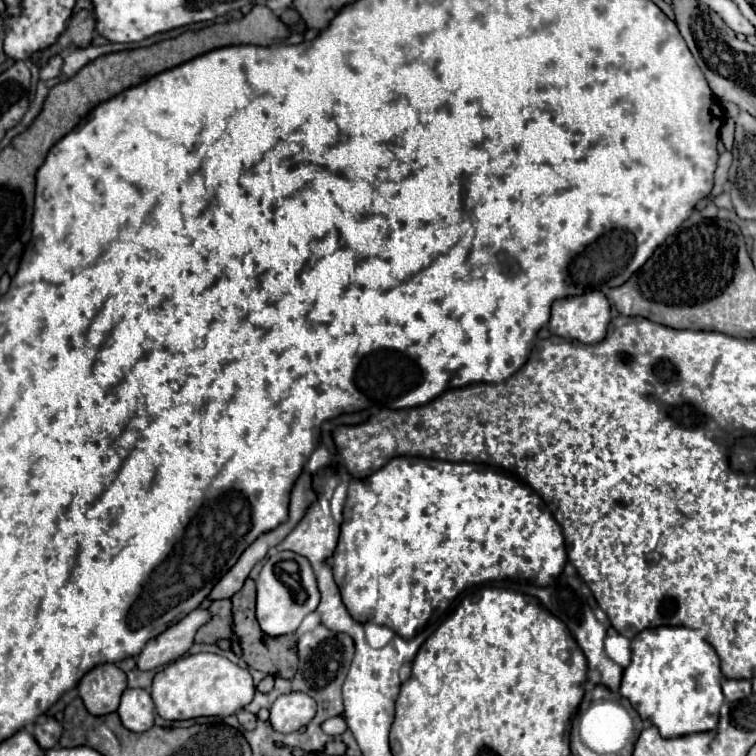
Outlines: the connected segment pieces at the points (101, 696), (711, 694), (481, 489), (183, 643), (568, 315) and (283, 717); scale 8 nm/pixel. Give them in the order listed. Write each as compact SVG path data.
M107 663L91 669L81 679L79 695L87 711L99 717L117 711L125 687L127 687L127 675L119 667Z
M655 627L645 629L631 641L633 659L629 667L623 671L621 679L621 695L631 701L631 705L637 709L641 719L651 721L661 737L673 739L683 737L691 733L703 733L713 731L719 721L721 705L725 703L725 697L721 693L721 671L719 671L719 657L715 649L705 641L705 637L697 629L689 627Z
M395 457L385 467L375 471L367 481L363 479L351 479L347 501L343 507L343 523L341 523L341 535L339 543L333 555L333 575L335 583L341 589L343 603L351 617L359 623L377 623L393 629L397 635L409 639L413 637L421 627L427 625L427 621L435 613L443 613L447 605L467 587L497 579L519 578L533 579L537 585L549 585L553 583L567 563L567 551L565 551L565 539L561 525L557 525L555 517L547 509L545 501L525 483L519 479L507 475L505 471L485 465L485 463L451 463L451 461L439 461L439 459L423 459L423 457Z
M195 609L193 613L185 615L179 623L171 625L165 633L145 645L137 657L137 667L141 671L151 671L185 655L193 645L197 629L205 625L205 621L209 621L207 609Z
M591 291L557 301L551 309L549 329L563 339L575 339L591 345L603 341L609 321L609 299L601 291Z
M291 691L287 695L281 695L273 707L269 723L279 733L293 733L305 727L317 713L317 703L307 693Z

